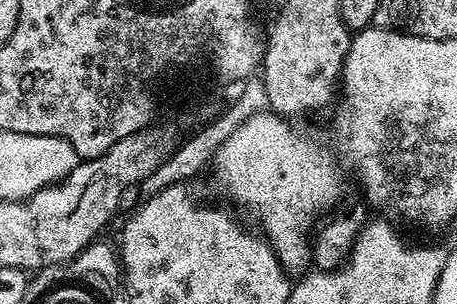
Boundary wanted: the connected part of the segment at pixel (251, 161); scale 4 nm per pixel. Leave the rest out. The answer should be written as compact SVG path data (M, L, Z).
M273 111L252 114L240 122L236 131L232 131L214 150L212 170L214 181L222 188L223 195L235 201L248 216L258 220L257 228L270 242L282 268L291 274L301 274L307 268L305 265L309 266L312 261L312 234L316 226L331 212L329 209L337 203L342 193L342 173L338 170L337 155L320 138L301 133L289 123L285 116Z

